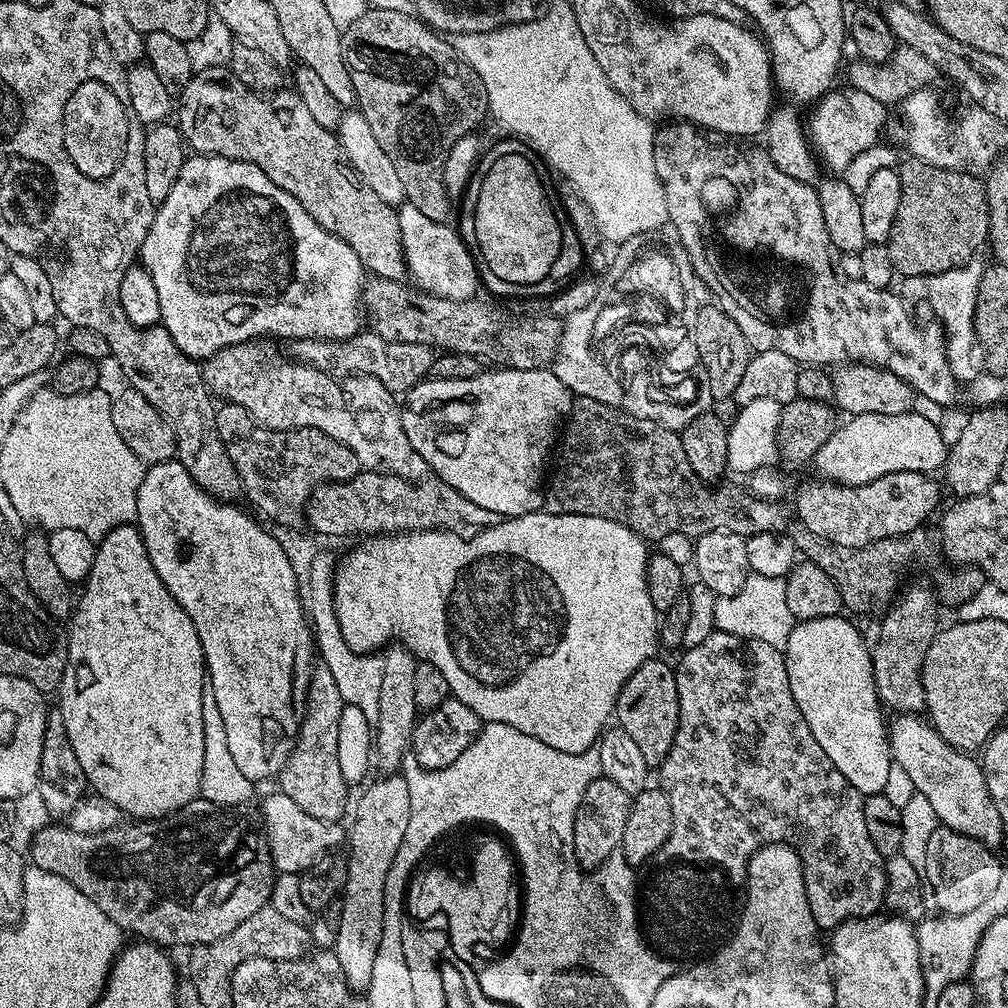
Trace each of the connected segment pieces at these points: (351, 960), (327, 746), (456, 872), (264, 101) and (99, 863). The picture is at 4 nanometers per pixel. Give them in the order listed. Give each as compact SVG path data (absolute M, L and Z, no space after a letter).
M384 774L379 778L363 789L365 792L360 796L360 805L352 820L352 832L350 828L346 836L348 873L339 901L340 925L334 951L346 982L356 994L367 993L372 986L374 958L378 958L384 929L386 874L390 874L398 846L402 846L402 834L406 834L410 822L410 790L406 790L403 775Z
M323 666L317 668L308 683L308 702L300 721L300 733L296 736L292 756L280 772L278 788L297 806L302 806L310 818L340 822L348 808L350 792L350 786L338 767L338 718L342 718L345 703L342 694L338 694L330 670Z
M464 820L464 824L452 824L448 832L440 832L440 836L436 836L436 840L432 840L432 844L428 844L424 852L420 852L420 860L412 860L412 868L408 868L408 872L438 872L456 880L462 888L470 888L474 880L474 860L480 848L484 844L496 844L506 852L510 860L510 874L514 874L516 878L516 882L510 886L510 892L514 890L516 904L514 910L512 902L508 904L508 916L498 916L498 939L490 946L492 960L498 964L500 960L508 960L508 956L516 952L516 944L520 944L520 936L524 936L524 916L528 916L528 892L524 892L524 880L528 880L528 876L524 876L524 860L520 860L520 848L516 848L516 840L512 840L508 848L504 848L504 840L512 840L512 836L508 836L508 832L500 828L500 824L484 824L484 820Z
M218 67L197 71L191 82L178 97L178 127L184 136L185 145L193 153L206 156L225 156L238 162L250 162L274 182L290 198L294 198L330 234L342 238L354 254L364 263L365 269L373 277L382 280L400 280L405 275L404 251L400 241L400 231L396 221L397 209L382 202L370 186L344 158L337 133L330 128L318 126L318 122L306 110L302 98L294 90L281 90L271 94L261 94L247 88L233 74L231 67Z
M197 798L191 800L171 818L128 822L119 828L111 828L105 832L76 832L71 826L64 825L63 828L60 825L63 823L48 822L52 824L38 829L32 836L31 863L42 870L50 870L50 874L58 874L58 878L66 878L66 882L78 886L78 890L82 890L82 894L86 894L86 898L90 898L90 902L94 902L94 906L98 906L98 910L102 910L102 914L106 914L106 918L113 920L125 934L133 932L136 935L133 937L150 944L159 944L168 950L172 950L175 944L188 944L187 946L209 944L218 938L226 938L226 934L244 927L246 918L258 914L258 910L265 908L272 899L274 869L272 851L268 849L268 838L258 827L257 821L255 824L244 816L236 815L240 814L233 814L229 809L219 808L214 802Z

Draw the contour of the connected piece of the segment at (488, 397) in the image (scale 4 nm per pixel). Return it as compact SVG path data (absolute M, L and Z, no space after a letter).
M497 367L465 380L421 380L403 397L400 417L406 438L410 438L410 446L422 454L435 479L446 482L446 486L454 486L454 490L470 498L470 502L507 518L541 511L544 503L542 481L546 476L543 464L547 462L548 451L551 448L553 451L558 433L572 411L573 399L573 393L558 379L555 371L548 368L518 370Z

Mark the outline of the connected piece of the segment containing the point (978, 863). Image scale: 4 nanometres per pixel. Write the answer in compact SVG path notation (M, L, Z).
M938 826L930 834L930 842L926 842L926 854L922 869L923 879L932 887L932 896L941 913L946 916L970 914L970 910L978 910L990 893L998 887L998 878L1006 872L1000 868L997 853L982 842L970 838L966 834L958 834L949 828Z

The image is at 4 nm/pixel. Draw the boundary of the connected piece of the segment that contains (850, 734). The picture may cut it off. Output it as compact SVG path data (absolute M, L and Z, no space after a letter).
M841 614L793 623L790 638L782 649L786 674L790 678L794 702L798 702L798 710L802 710L806 726L810 726L810 734L814 734L818 746L826 750L826 758L842 770L842 778L846 778L846 782L850 782L861 796L879 796L887 789L884 787L894 773L892 750L888 747L888 727L880 695L876 693L869 641L864 641L863 634L847 618Z

